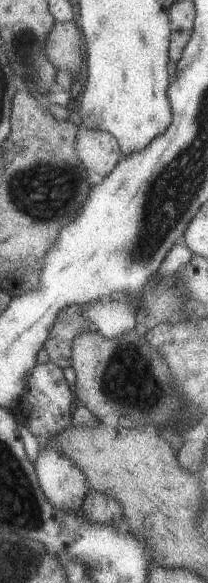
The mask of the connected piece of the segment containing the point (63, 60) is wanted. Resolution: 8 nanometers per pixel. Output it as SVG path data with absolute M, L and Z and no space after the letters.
M74 20L61 23L55 21L47 34L45 55L56 73L66 70L71 78L80 72L82 50L80 50L80 32Z

